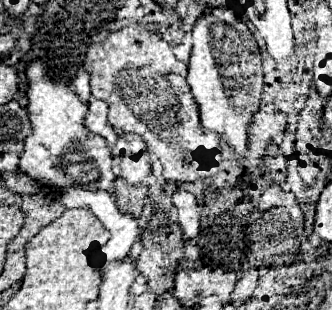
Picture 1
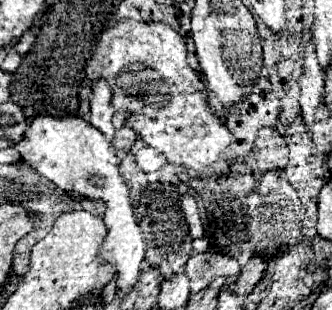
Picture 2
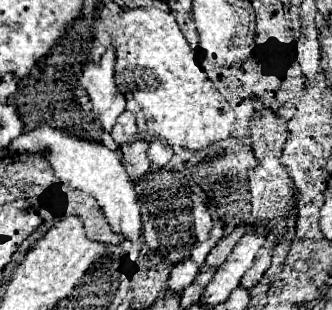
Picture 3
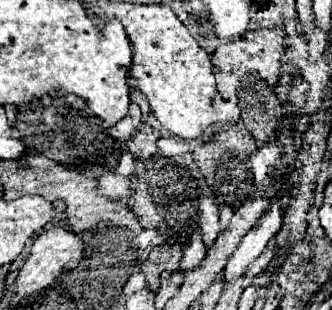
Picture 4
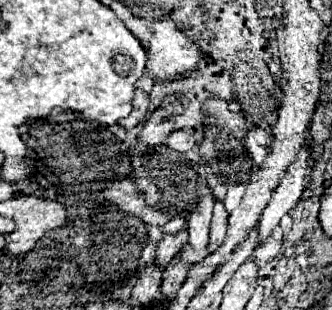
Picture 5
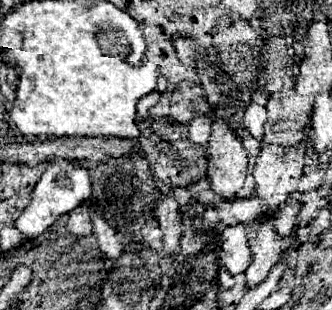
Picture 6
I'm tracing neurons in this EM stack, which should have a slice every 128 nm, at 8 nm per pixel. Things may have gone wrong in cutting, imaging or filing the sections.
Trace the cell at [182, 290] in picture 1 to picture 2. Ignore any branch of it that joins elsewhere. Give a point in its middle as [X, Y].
[202, 269]

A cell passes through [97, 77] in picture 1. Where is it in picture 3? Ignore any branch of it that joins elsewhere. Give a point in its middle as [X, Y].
[154, 65]

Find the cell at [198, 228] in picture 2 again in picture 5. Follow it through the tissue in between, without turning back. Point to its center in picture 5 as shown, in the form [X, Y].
[218, 227]

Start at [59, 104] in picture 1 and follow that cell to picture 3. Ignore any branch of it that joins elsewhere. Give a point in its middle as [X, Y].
[87, 165]

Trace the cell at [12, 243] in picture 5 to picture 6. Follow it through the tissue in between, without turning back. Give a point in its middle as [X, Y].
[79, 220]

